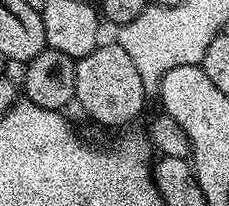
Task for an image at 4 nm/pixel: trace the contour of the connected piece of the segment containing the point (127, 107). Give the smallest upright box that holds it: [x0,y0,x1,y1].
[76,43,144,125]

